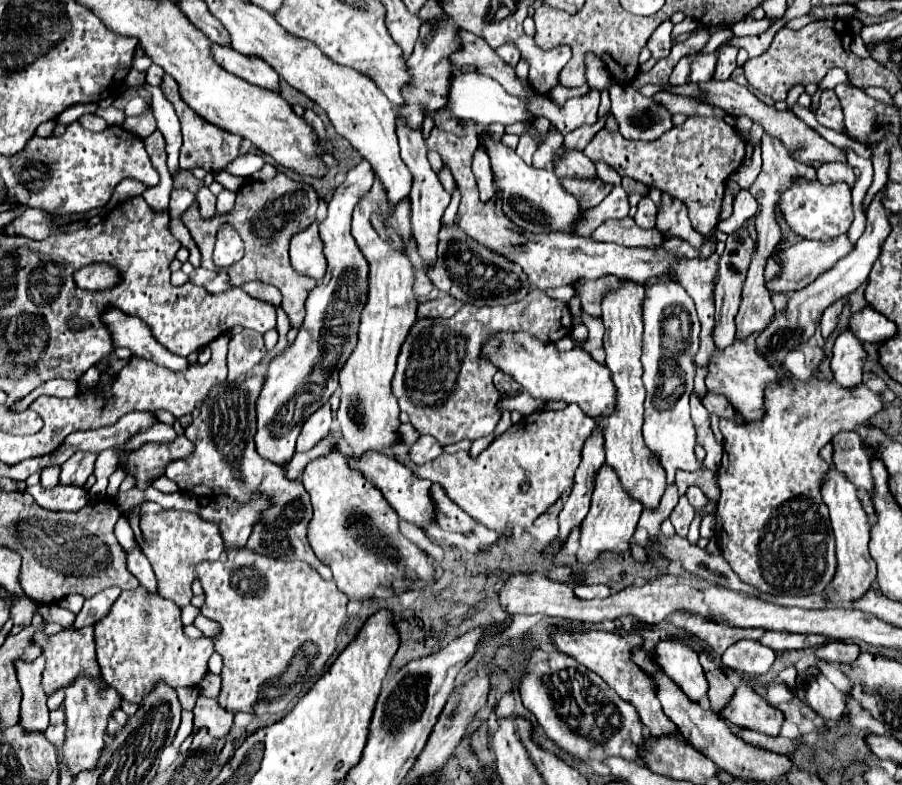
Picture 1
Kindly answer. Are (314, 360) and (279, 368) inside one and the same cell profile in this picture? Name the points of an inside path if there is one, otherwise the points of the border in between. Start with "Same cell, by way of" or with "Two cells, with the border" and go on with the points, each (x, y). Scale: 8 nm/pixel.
Same cell, by way of (296, 371)

